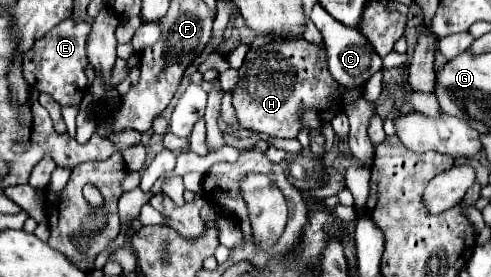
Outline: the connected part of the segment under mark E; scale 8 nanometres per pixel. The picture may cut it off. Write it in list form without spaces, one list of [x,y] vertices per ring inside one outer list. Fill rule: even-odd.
[[[72,19],[60,21],[48,35],[38,39],[32,49],[24,55],[24,79],[30,87],[38,89],[40,93],[48,93],[52,98],[64,106],[77,106],[81,103],[87,89],[88,81],[84,67],[88,65],[86,59],[86,43],[92,25],[82,21],[76,23]]]

